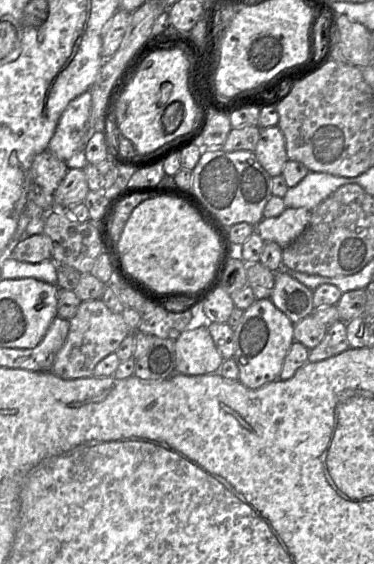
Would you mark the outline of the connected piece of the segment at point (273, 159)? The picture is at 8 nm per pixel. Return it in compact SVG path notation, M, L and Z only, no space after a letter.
M270 126L260 130L260 138L254 153L271 177L282 174L288 156L285 138L278 126Z

